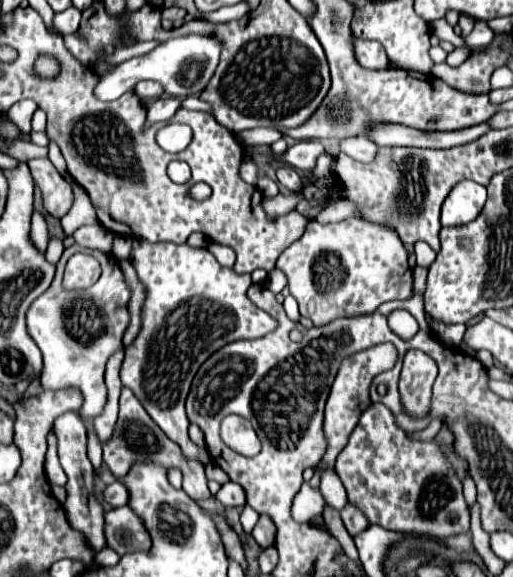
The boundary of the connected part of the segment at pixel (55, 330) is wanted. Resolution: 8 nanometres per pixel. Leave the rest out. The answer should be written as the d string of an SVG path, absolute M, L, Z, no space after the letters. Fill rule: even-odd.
M73 243L71 247L65 249L61 261L57 263L57 273L51 287L43 295L39 295L27 311L27 331L43 353L41 387L47 391L79 389L83 395L83 407L79 409L83 421L95 419L105 409L107 403L107 387L103 381L105 365L115 351L123 349L121 339L129 325L129 309L127 309L129 299L131 299L131 289L115 257ZM77 251L95 255L101 263L103 273L99 281L89 289L69 293L61 283L63 269L65 269L65 261Z

